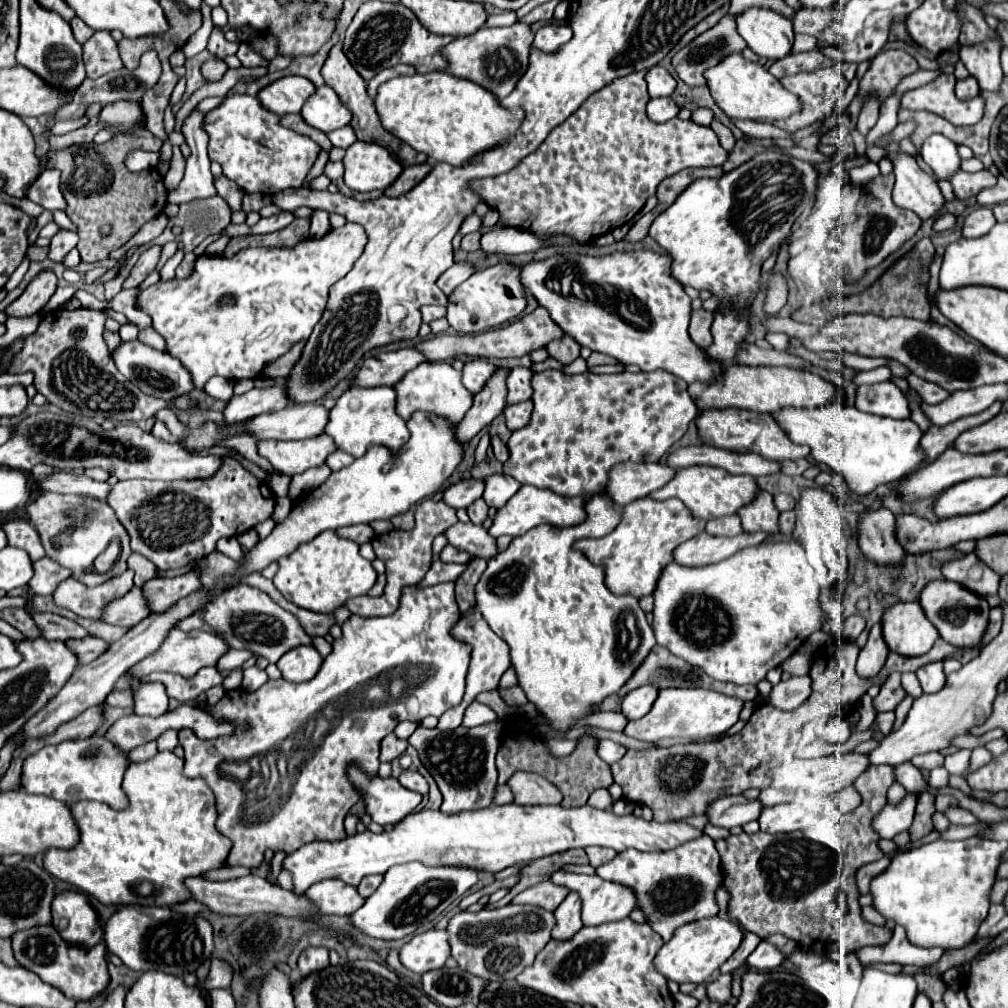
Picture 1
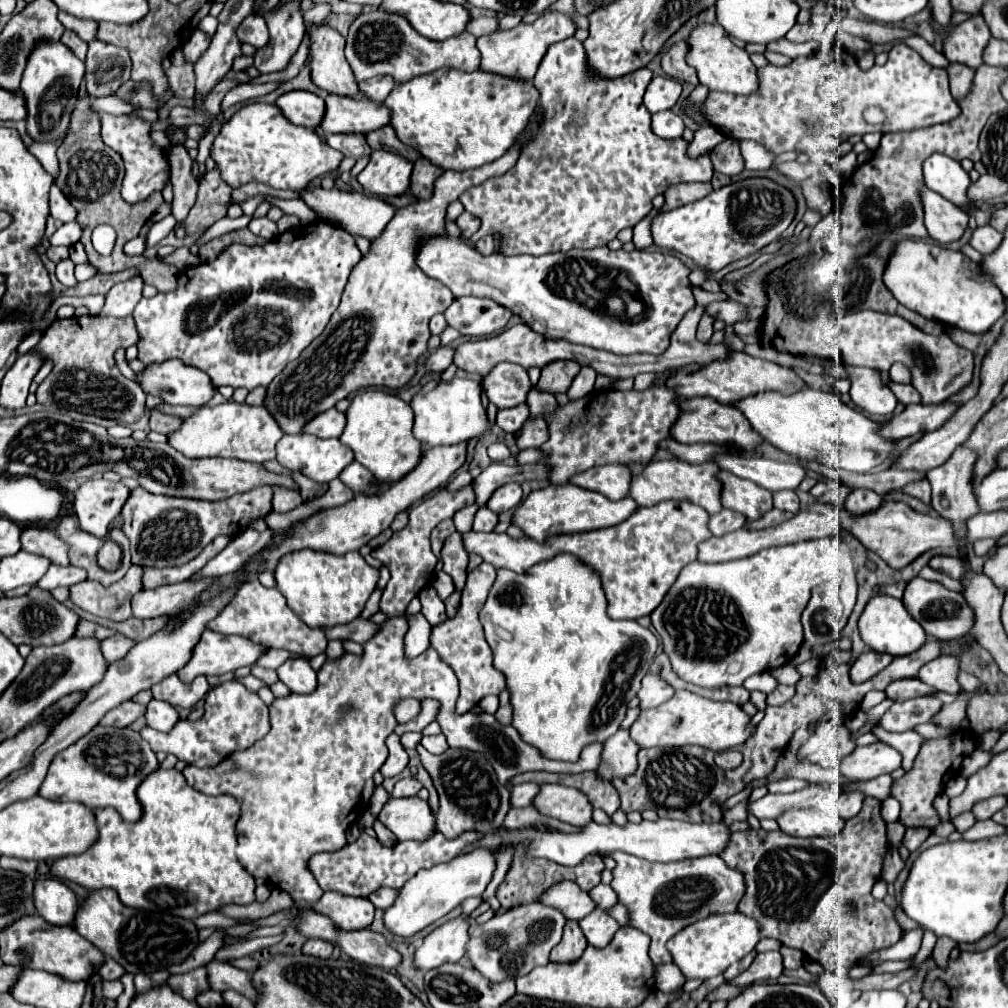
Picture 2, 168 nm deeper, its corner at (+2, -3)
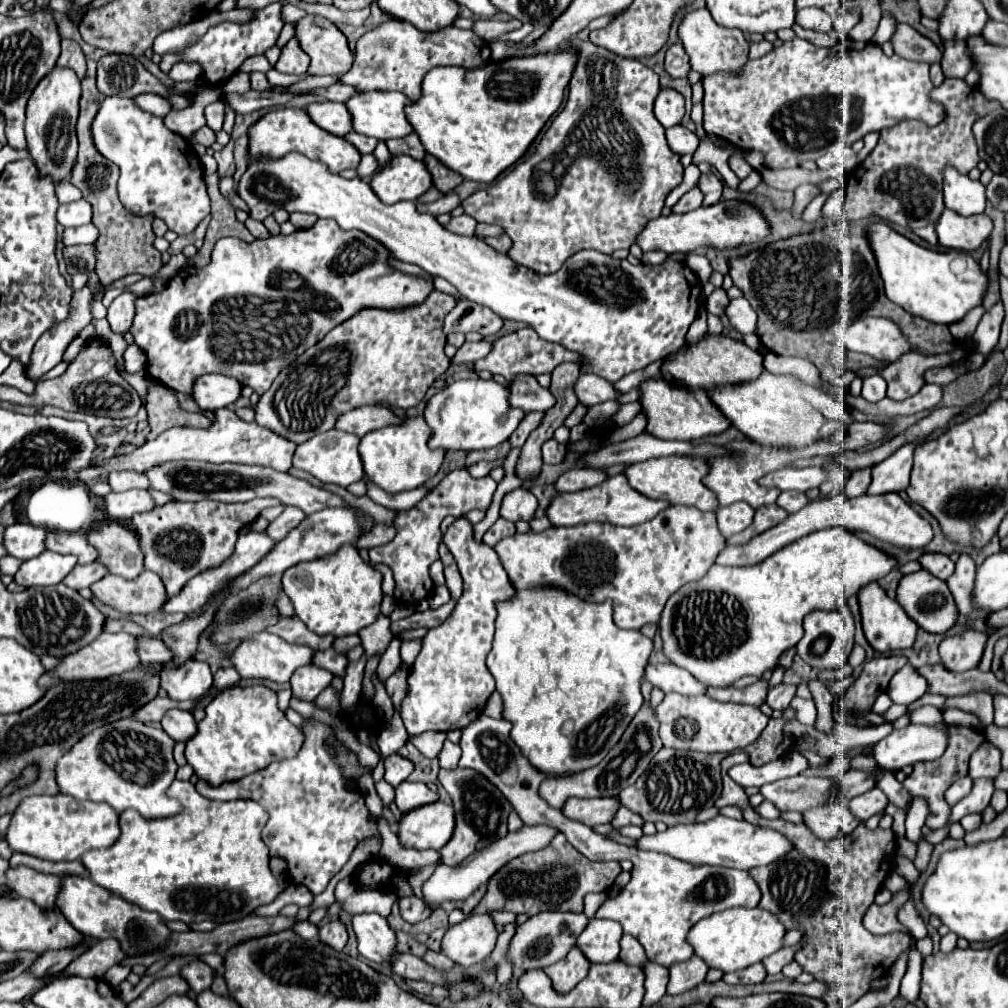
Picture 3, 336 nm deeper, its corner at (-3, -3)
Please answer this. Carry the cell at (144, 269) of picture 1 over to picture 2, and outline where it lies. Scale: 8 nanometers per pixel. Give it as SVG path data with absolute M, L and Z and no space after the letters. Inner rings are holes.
M139 275L129 281L113 285L111 291L107 293L101 315L109 315L109 317L131 315L135 305L141 301L141 289L143 289L143 279Z

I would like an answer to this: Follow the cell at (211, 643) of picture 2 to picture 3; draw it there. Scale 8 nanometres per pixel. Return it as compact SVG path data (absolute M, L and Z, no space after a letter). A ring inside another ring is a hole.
M256 633L252 635L250 639L242 641L230 655L230 663L232 667L242 675L242 677L256 677L256 679L272 679L272 681L278 681L278 683L284 683L284 681L290 681L292 673L310 663L310 657L314 655L314 651L310 651L306 645L292 645L288 641L284 641L282 637L278 635L272 635L272 633Z

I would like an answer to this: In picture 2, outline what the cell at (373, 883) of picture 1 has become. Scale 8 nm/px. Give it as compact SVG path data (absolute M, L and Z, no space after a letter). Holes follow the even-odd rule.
M383 887L383 889L375 891L375 893L371 893L371 895L369 895L369 901L371 901L377 909L383 909L383 911L385 911L389 905L393 905L393 901L397 899L397 893L399 893L399 889Z

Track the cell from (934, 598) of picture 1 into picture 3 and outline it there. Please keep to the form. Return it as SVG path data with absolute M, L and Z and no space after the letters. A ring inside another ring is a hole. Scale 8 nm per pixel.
M918 571L912 575L904 575L898 591L896 591L896 601L900 601L900 605L906 609L906 613L928 633L948 633L956 621L958 621L958 609L956 609L956 601L948 589L948 585L940 579L936 579L934 575L930 575L928 571Z

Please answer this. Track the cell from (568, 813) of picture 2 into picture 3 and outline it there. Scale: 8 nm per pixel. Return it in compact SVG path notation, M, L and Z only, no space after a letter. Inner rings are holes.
M570 797L560 809L568 819L584 823L588 827L596 827L602 823L610 823L618 809L616 799L578 799Z

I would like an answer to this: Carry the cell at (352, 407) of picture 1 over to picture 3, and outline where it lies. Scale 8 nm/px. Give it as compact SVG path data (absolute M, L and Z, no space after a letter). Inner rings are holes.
M406 415L398 425L386 425L382 429L368 431L360 439L358 447L366 477L370 477L370 481L374 481L386 493L398 493L420 487L438 473L444 459L444 449L430 449L428 437L430 429L426 429L426 421L422 415Z

